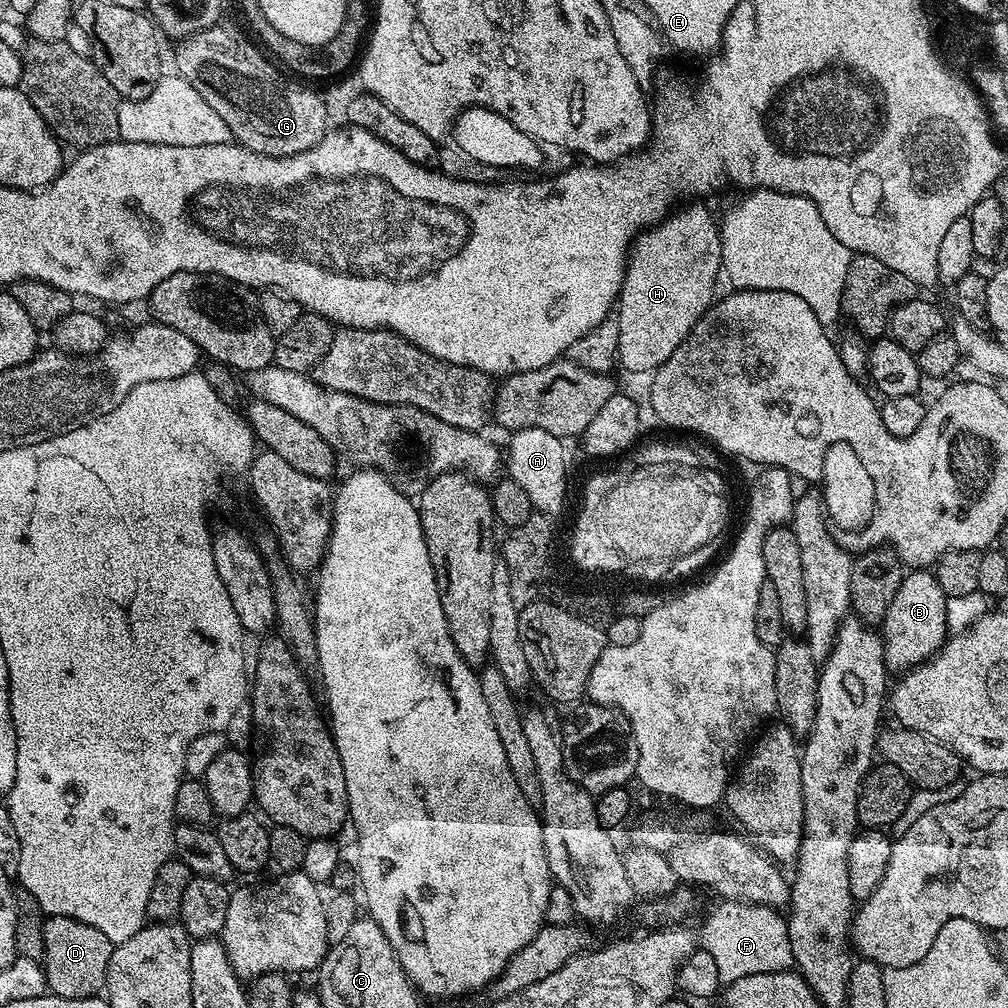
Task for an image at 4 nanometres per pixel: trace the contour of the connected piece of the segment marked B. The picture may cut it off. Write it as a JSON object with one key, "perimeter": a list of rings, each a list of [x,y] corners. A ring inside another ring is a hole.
{"perimeter":[[[912,570],[907,573],[898,586],[898,594],[894,594],[894,602],[890,602],[890,610],[886,610],[886,618],[882,625],[882,639],[884,642],[884,660],[888,663],[888,671],[892,674],[903,674],[910,668],[929,660],[943,647],[950,635],[948,627],[948,597],[942,586],[938,586],[935,575],[928,570]]]}

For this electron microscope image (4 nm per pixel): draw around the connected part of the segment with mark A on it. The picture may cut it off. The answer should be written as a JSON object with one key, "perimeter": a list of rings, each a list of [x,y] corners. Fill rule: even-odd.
{"perimeter":[[[523,428],[507,437],[506,470],[511,479],[516,480],[529,495],[533,509],[549,518],[564,508],[564,495],[568,492],[568,464],[564,461],[564,444],[561,437],[537,428]]]}

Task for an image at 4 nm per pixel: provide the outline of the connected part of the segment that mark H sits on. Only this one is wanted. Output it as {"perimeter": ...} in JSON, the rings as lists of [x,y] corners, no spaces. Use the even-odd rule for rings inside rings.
{"perimeter":[[[692,202],[689,208],[684,208],[680,213],[669,214],[664,217],[658,224],[653,224],[644,229],[643,232],[637,235],[636,239],[632,241],[631,249],[628,253],[626,267],[624,270],[624,281],[620,287],[620,299],[618,307],[614,312],[614,319],[618,322],[618,354],[616,355],[619,367],[625,368],[628,372],[645,372],[651,374],[656,369],[661,368],[670,358],[670,354],[674,354],[674,350],[678,350],[678,346],[682,343],[689,334],[692,333],[692,327],[698,321],[704,319],[705,312],[712,307],[716,292],[716,279],[721,279],[722,269],[720,267],[720,259],[722,258],[722,246],[720,245],[720,229],[718,227],[717,217],[712,217],[712,212],[708,208],[703,208],[703,203]]]}

